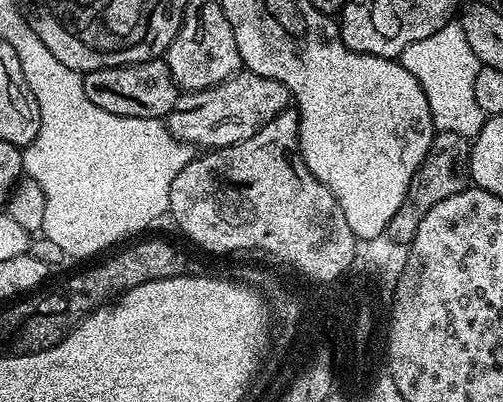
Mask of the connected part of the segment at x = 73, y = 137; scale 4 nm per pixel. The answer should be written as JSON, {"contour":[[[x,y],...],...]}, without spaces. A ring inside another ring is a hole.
{"contour":[[[70,70],[66,74],[68,82],[66,86],[71,86],[69,92],[64,94],[61,92],[61,83],[54,82],[51,84],[51,90],[55,90],[55,96],[59,96],[60,106],[51,106],[49,102],[39,102],[41,108],[41,132],[37,134],[37,140],[33,140],[31,145],[23,150],[23,168],[26,177],[37,180],[37,184],[41,184],[41,188],[47,197],[45,204],[45,224],[41,231],[42,237],[53,240],[61,247],[61,252],[65,252],[68,259],[74,258],[91,258],[94,254],[102,252],[106,246],[111,246],[114,242],[119,242],[122,238],[127,238],[130,234],[135,234],[138,230],[143,230],[150,224],[154,218],[159,218],[162,214],[168,213],[169,207],[169,188],[173,184],[173,180],[177,176],[177,172],[181,172],[181,168],[185,168],[185,164],[189,164],[193,157],[193,150],[186,142],[180,142],[179,139],[171,135],[171,131],[167,128],[166,121],[158,118],[130,118],[129,116],[117,116],[113,112],[105,112],[105,108],[97,108],[97,104],[93,104],[89,100],[89,96],[85,92],[85,84],[83,83],[83,74],[77,70]]]}

